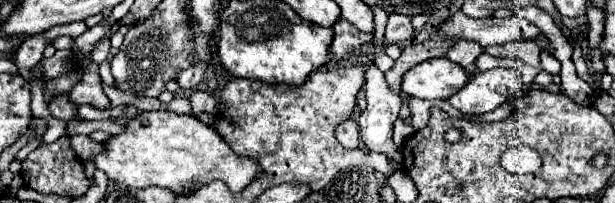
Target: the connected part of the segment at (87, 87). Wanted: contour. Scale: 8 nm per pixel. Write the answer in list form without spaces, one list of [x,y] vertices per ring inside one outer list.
[[[95,62],[89,66],[89,70],[85,70],[81,82],[67,96],[77,106],[79,104],[91,104],[99,110],[109,108],[109,98],[101,90],[101,78],[99,78],[99,70],[97,70]]]

